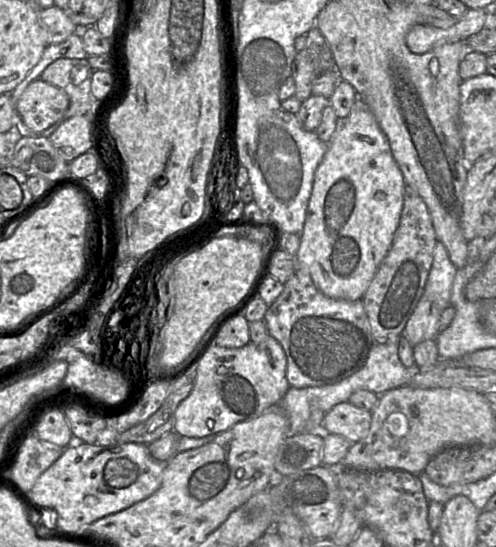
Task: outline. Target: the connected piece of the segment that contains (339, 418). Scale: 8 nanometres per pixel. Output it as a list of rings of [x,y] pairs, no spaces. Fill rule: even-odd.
[[[343,402],[328,411],[322,421],[323,429],[339,435],[351,443],[366,437],[371,427],[372,413]]]

